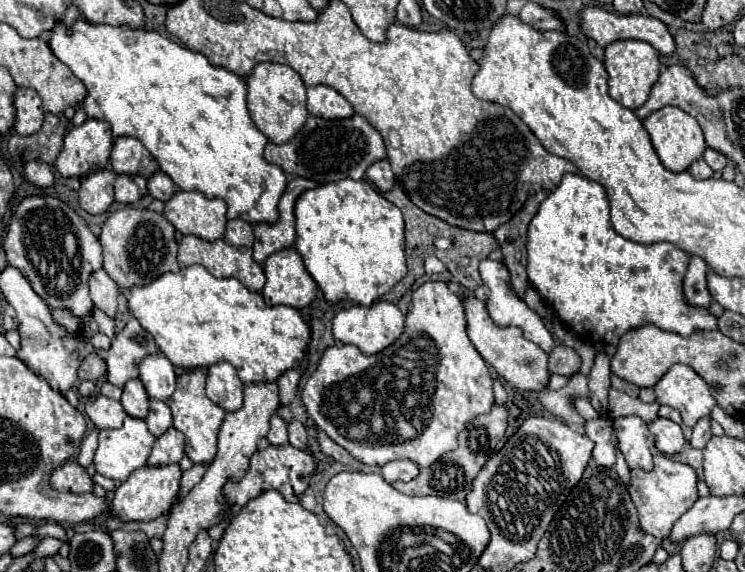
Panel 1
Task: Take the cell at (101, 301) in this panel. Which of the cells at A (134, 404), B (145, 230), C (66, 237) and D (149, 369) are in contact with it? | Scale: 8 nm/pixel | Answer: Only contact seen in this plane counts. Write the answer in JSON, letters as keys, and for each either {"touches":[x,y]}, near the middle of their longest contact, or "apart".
{"A":"apart","B":{"touches":[111,278]},"C":{"touches":[88,286]},"D":"apart"}

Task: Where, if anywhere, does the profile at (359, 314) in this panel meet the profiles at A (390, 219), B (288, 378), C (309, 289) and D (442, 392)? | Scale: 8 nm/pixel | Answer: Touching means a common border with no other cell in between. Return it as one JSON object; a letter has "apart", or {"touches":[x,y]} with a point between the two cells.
{"A":{"touches":[368,305]},"B":"apart","C":"apart","D":{"touches":[378,351]}}

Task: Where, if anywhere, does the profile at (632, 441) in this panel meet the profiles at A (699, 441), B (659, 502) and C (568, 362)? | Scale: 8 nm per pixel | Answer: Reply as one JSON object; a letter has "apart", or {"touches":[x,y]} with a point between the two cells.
{"A":"apart","B":{"touches":[643,468]},"C":"apart"}

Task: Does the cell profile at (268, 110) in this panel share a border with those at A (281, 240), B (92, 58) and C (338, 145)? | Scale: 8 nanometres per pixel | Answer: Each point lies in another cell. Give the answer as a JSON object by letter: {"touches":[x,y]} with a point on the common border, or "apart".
{"A":"apart","B":{"touches":[251,116]},"C":{"touches":[290,137]}}

